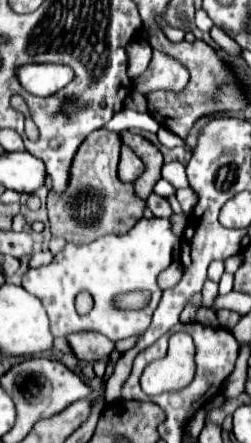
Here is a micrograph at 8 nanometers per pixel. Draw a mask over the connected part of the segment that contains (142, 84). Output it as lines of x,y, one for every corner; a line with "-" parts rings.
153,51
153,59
143,75
135,79
135,89
143,95
147,91
157,91
157,89
171,89
171,91
181,91
189,81
189,73
175,61
165,57
159,51

